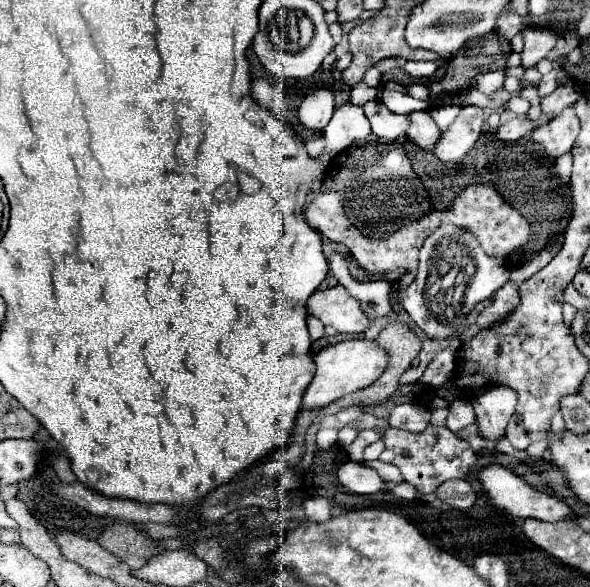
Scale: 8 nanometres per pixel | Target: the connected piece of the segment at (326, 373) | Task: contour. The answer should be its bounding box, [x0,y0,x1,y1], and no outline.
[303,340,387,410]

